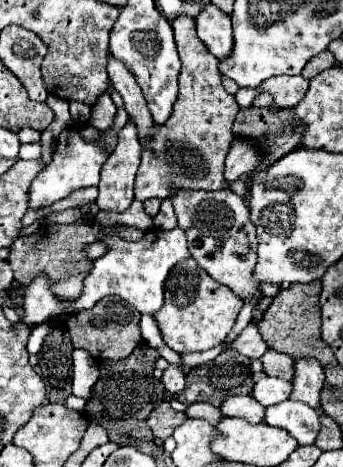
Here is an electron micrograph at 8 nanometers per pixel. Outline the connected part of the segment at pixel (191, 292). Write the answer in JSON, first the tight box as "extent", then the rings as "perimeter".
{"extent":[154,257,244,355],"perimeter":[[[190,257],[188,261],[178,263],[170,271],[170,277],[166,279],[164,307],[158,313],[154,313],[154,319],[158,321],[166,345],[176,353],[184,355],[194,351],[206,351],[220,345],[232,331],[232,325],[242,305],[244,301],[232,289],[226,289],[226,285],[214,281]]]}

